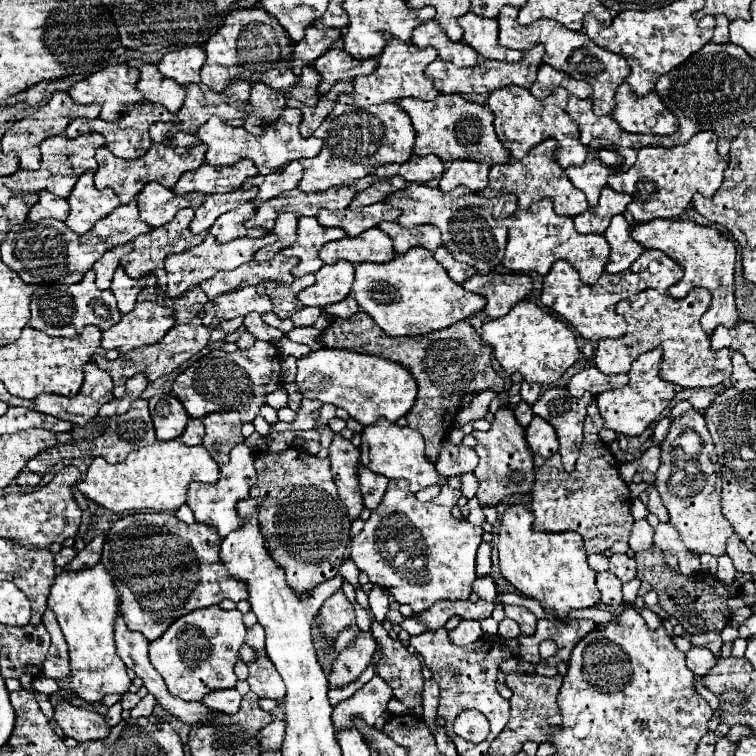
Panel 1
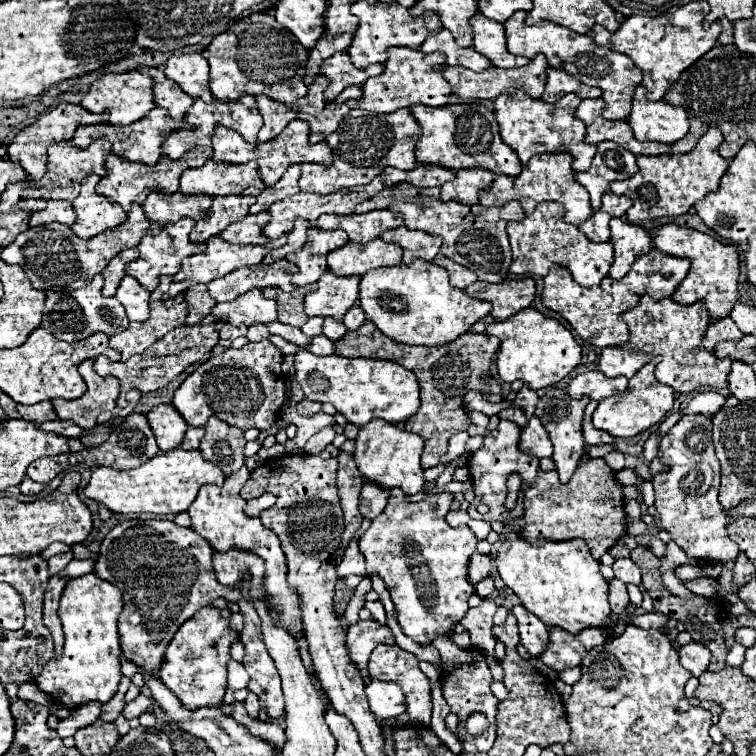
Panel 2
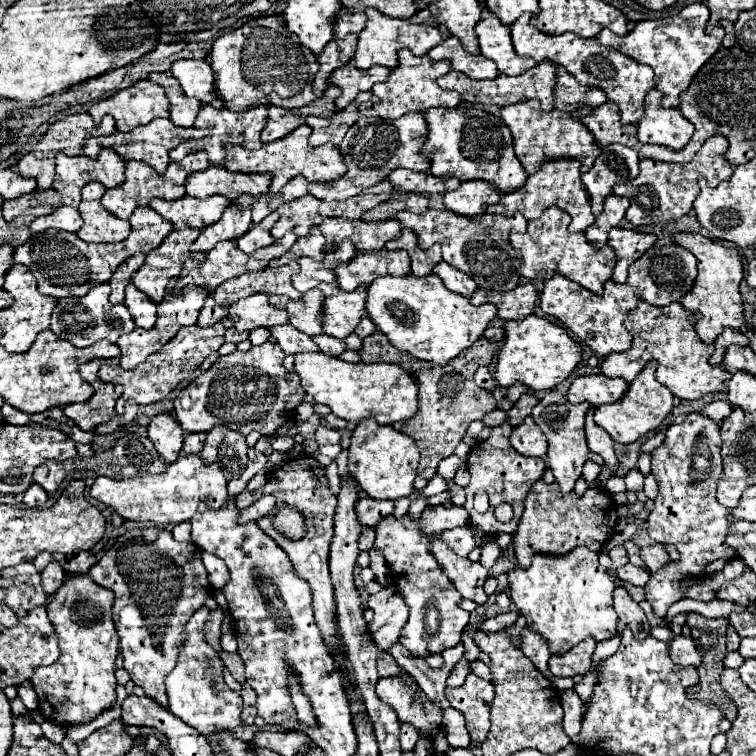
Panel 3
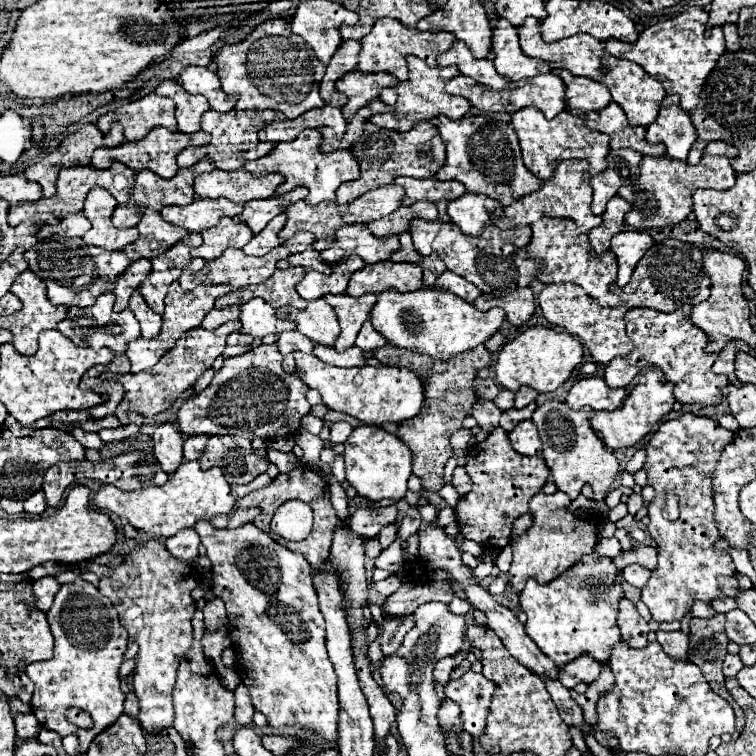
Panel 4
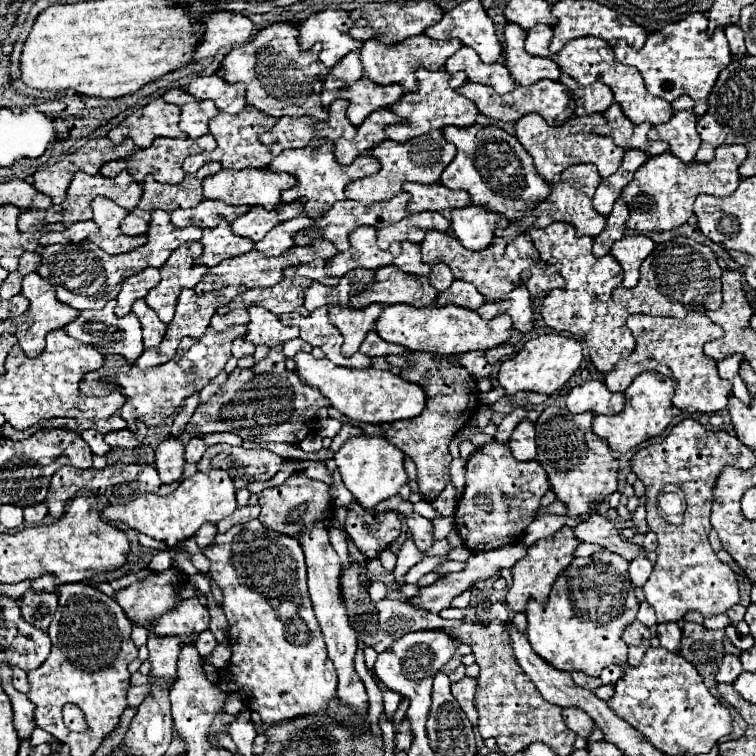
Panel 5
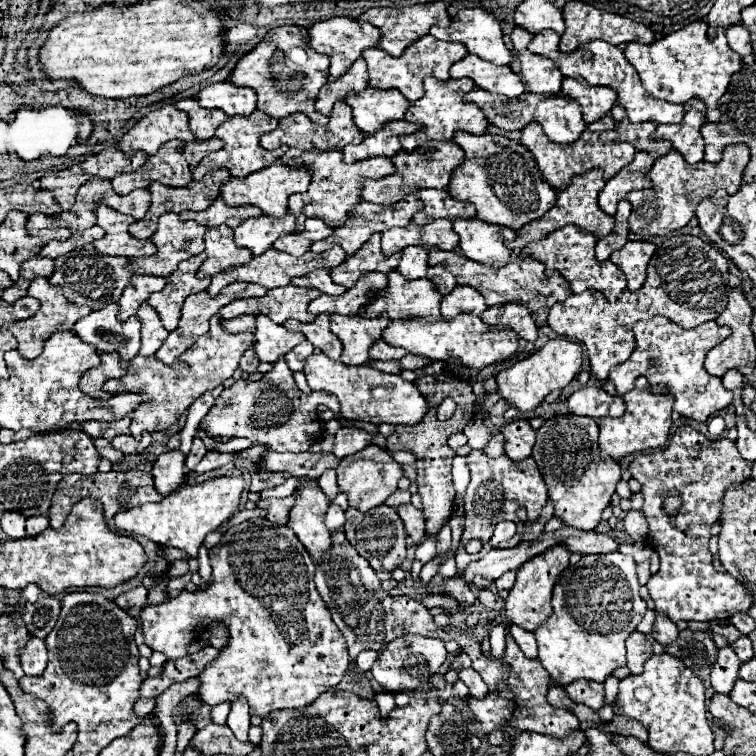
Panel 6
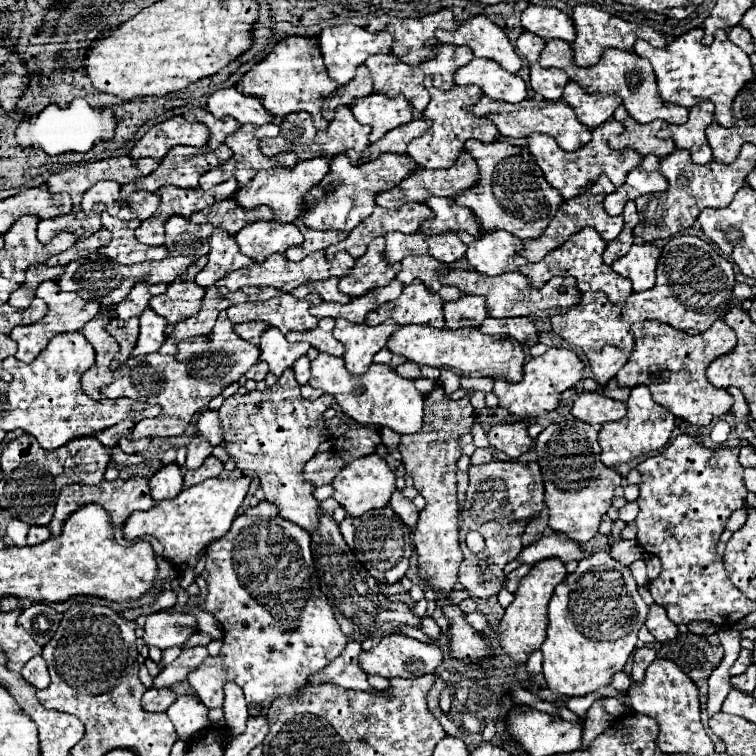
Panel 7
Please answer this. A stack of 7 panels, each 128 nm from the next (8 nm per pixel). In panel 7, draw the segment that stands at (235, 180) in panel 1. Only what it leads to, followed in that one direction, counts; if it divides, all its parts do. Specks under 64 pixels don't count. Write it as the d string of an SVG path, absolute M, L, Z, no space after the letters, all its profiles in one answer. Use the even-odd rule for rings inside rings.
M310 158L310 160L298 160L292 168L286 166L276 166L272 170L264 170L258 172L254 176L252 182L244 184L238 188L238 192L234 194L236 204L240 204L242 208L254 208L254 206L268 206L274 212L274 218L278 222L296 222L298 214L300 214L300 206L304 200L304 194L316 186L322 176L326 176L328 172L328 158Z

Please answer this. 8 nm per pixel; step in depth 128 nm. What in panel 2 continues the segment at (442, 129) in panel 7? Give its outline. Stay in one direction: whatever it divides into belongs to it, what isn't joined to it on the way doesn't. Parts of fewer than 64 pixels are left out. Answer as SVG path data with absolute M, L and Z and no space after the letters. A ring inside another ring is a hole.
M392 46L388 48L388 60L384 64L384 72L376 78L368 78L362 84L362 98L358 100L348 100L350 108L364 108L376 114L390 114L400 108L412 106L412 104L426 104L426 106L444 106L450 102L452 88L444 80L440 68L436 64L444 64L444 54L442 52L432 52L424 54L420 50L412 48L402 48L402 46Z

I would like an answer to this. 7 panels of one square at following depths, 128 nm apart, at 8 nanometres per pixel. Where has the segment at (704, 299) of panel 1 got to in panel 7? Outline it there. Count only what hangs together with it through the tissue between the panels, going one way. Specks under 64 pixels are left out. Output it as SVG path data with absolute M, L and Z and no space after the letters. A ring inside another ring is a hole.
M644 320L634 324L634 352L626 366L616 374L616 380L620 386L638 386L646 384L652 392L654 402L666 406L674 416L696 424L696 426L708 426L714 418L726 414L734 400L732 396L716 388L706 378L708 364L730 352L736 344L736 336L730 326L726 326L722 320L714 322L708 330L700 334L686 334L682 330L672 328L670 324L658 322L658 320Z

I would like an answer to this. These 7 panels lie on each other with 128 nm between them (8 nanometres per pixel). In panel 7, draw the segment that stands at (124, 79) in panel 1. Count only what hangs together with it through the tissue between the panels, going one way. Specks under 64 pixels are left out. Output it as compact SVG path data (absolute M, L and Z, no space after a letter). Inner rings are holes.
M172 116L164 122L154 124L130 150L132 158L162 158L168 148L176 144L184 146L206 146L208 140L208 128L200 122L188 122L184 116Z

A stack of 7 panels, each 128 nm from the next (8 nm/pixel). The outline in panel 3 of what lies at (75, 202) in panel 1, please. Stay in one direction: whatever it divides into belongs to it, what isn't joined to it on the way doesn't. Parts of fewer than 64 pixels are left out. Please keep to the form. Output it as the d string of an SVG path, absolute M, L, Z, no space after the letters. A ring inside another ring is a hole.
M90 182L82 188L82 202L78 206L84 220L78 230L78 238L86 242L118 242L130 232L130 222L120 220L100 204L100 196L106 192L104 184Z

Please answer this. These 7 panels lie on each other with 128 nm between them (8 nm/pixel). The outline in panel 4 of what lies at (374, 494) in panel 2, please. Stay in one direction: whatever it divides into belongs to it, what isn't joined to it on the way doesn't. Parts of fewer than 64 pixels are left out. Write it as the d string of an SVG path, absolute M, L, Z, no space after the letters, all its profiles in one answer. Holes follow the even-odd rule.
M384 506L384 508L356 508L356 512L350 516L350 528L362 536L362 538L376 538L378 532L396 520L396 506Z

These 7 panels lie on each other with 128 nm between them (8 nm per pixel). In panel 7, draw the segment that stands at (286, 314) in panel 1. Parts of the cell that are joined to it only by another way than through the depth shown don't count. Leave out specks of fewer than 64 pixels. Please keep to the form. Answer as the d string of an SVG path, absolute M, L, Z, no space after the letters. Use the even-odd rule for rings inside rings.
M322 318L314 330L304 330L304 332L290 330L286 334L286 338L290 342L302 342L304 340L320 352L326 352L326 354L332 354L332 356L342 356L344 346L332 336L332 328L334 328L334 320L332 318Z

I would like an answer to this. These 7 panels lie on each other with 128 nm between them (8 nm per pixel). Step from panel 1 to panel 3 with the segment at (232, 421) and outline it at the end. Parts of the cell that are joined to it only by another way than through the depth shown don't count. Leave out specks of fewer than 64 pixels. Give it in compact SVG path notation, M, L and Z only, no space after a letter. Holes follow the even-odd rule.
M214 426L208 432L200 458L204 460L204 464L218 462L224 476L232 480L232 472L236 472L236 478L242 474L248 460L246 452L248 444L240 432L226 426Z

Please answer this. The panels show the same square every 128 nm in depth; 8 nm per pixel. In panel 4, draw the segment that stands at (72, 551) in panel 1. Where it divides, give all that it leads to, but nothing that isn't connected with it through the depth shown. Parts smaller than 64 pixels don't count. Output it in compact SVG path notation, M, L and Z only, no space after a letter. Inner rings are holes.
M44 576L40 580L34 582L34 596L36 596L36 606L42 610L42 612L48 612L48 608L52 606L52 600L54 600L54 594L58 592L60 588L60 582L56 576Z

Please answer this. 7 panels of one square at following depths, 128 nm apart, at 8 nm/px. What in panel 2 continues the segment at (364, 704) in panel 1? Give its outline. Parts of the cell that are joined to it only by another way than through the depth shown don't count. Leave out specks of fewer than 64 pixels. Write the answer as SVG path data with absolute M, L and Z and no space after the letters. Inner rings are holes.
M372 680L370 684L366 684L366 696L368 696L370 710L376 716L376 720L396 718L406 710L404 708L404 694L392 682Z

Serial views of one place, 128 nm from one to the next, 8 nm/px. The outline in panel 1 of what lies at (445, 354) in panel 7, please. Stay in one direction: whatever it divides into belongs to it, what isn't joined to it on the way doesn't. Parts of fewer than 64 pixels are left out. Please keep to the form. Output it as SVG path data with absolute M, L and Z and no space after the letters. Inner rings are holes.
M420 246L410 248L406 254L398 254L386 264L356 264L352 296L360 310L364 310L388 336L422 336L466 320L470 314L484 308L484 298L480 294L468 292L450 280L444 268L436 264L434 256Z

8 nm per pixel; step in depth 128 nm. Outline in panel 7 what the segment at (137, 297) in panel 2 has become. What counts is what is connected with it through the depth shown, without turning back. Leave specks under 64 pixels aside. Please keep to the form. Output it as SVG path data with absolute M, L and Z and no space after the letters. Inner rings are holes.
M146 308L140 316L140 336L132 356L158 352L166 340L166 320L158 316L152 308Z

